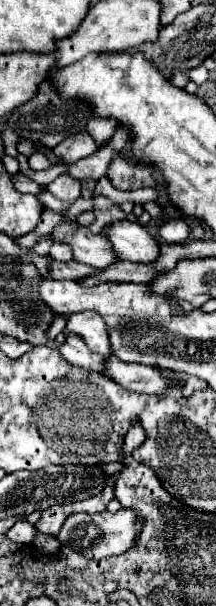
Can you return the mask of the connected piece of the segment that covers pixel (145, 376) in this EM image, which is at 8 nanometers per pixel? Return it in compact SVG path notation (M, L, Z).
M110 356L102 366L104 366L104 374L110 380L114 380L116 384L120 384L132 392L158 394L158 390L166 390L166 386L176 384L176 382L162 378L152 366L128 364L128 362L118 360L116 356Z

